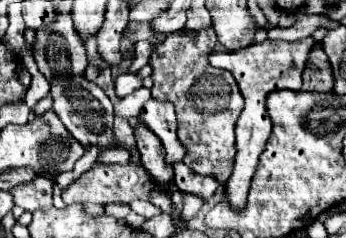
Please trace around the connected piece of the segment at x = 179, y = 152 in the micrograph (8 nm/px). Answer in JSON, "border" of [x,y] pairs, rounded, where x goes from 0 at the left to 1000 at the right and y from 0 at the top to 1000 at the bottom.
{"border":[[[436,412],[413,437],[413,462],[402,479],[402,504],[471,597],[477,613],[477,672],[483,689],[506,689],[529,672],[535,630],[523,622],[523,597],[512,588],[512,504],[506,504],[506,454],[488,420],[454,420]]]}

